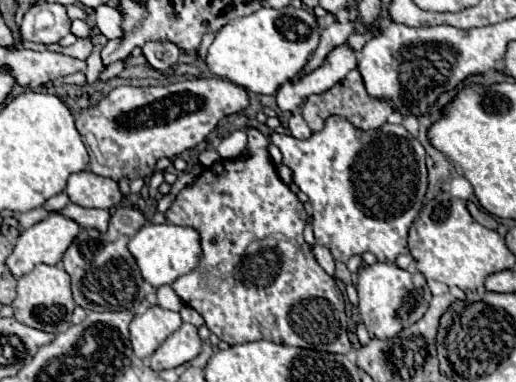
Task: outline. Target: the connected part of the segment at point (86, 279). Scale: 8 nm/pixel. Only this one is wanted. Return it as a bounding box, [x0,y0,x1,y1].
[62,206,146,314]

